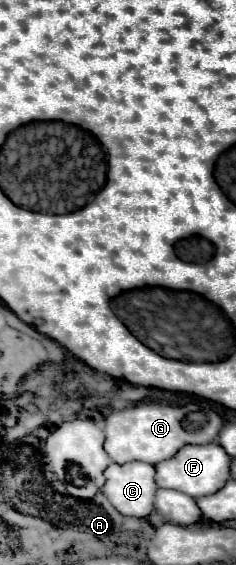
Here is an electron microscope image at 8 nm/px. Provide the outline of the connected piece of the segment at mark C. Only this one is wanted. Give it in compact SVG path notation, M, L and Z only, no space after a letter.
M127 462L127 464L109 464L103 472L105 484L103 494L123 516L145 518L153 510L155 498L155 468L145 462Z

